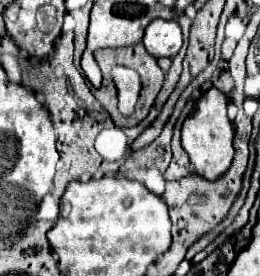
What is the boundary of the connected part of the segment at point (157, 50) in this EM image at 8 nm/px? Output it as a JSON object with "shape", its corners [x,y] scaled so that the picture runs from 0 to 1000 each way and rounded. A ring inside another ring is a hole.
{"shape":[[[596,72],[550,130],[550,167],[596,210],[665,210],[696,181],[696,159],[696,94],[673,72]]]}

